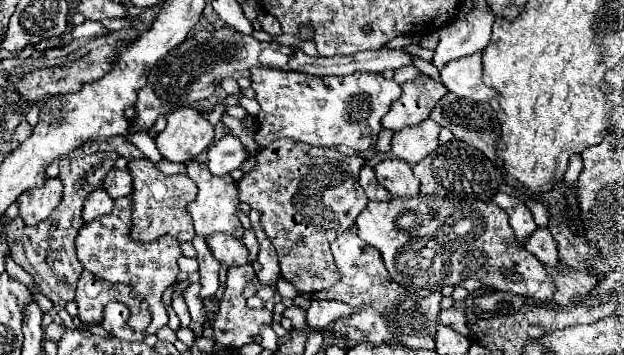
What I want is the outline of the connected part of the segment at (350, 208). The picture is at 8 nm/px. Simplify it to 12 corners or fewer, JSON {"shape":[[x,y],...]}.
{"shape":[[276,139],[238,181],[282,277],[338,279],[368,203],[360,155]]}

